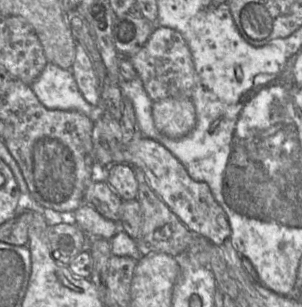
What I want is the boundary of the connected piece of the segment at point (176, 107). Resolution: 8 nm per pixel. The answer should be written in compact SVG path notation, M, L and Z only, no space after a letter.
M165 98L155 101L152 117L156 129L173 139L186 136L196 125L196 111L191 99Z

